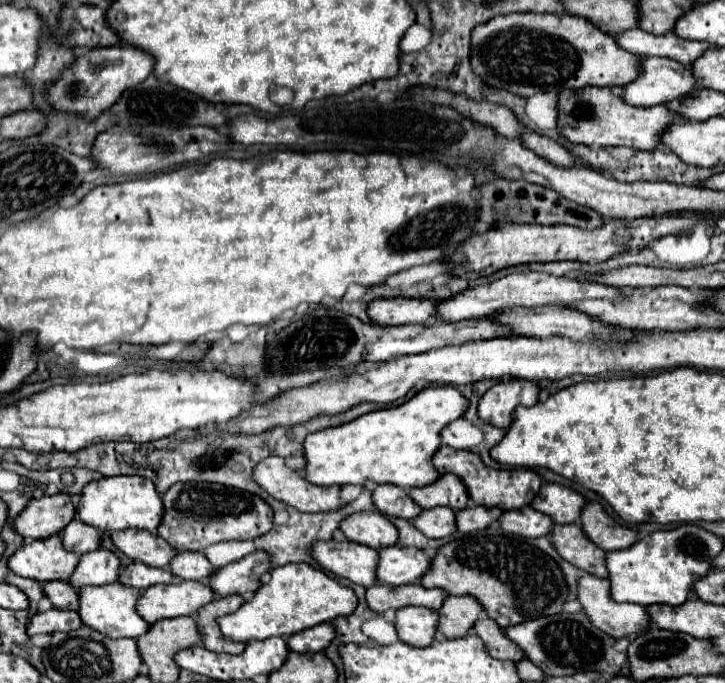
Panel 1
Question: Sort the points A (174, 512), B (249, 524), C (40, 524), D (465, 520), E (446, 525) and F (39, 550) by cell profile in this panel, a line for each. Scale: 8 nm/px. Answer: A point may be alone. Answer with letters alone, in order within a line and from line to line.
A B
C
D
E
F

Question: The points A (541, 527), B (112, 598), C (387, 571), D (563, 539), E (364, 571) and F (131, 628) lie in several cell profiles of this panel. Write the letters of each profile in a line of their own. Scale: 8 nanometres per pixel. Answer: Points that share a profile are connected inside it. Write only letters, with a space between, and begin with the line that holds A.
A
B F
C
D
E

